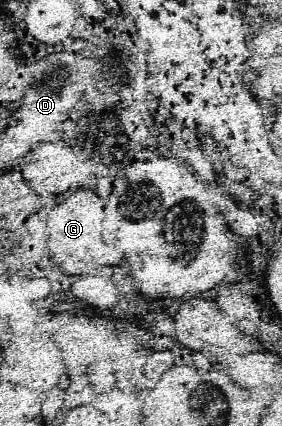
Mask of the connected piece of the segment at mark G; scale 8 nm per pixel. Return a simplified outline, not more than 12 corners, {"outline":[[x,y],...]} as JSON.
{"outline":[[73,191],[49,219],[49,253],[69,275],[117,261],[105,201]]}

